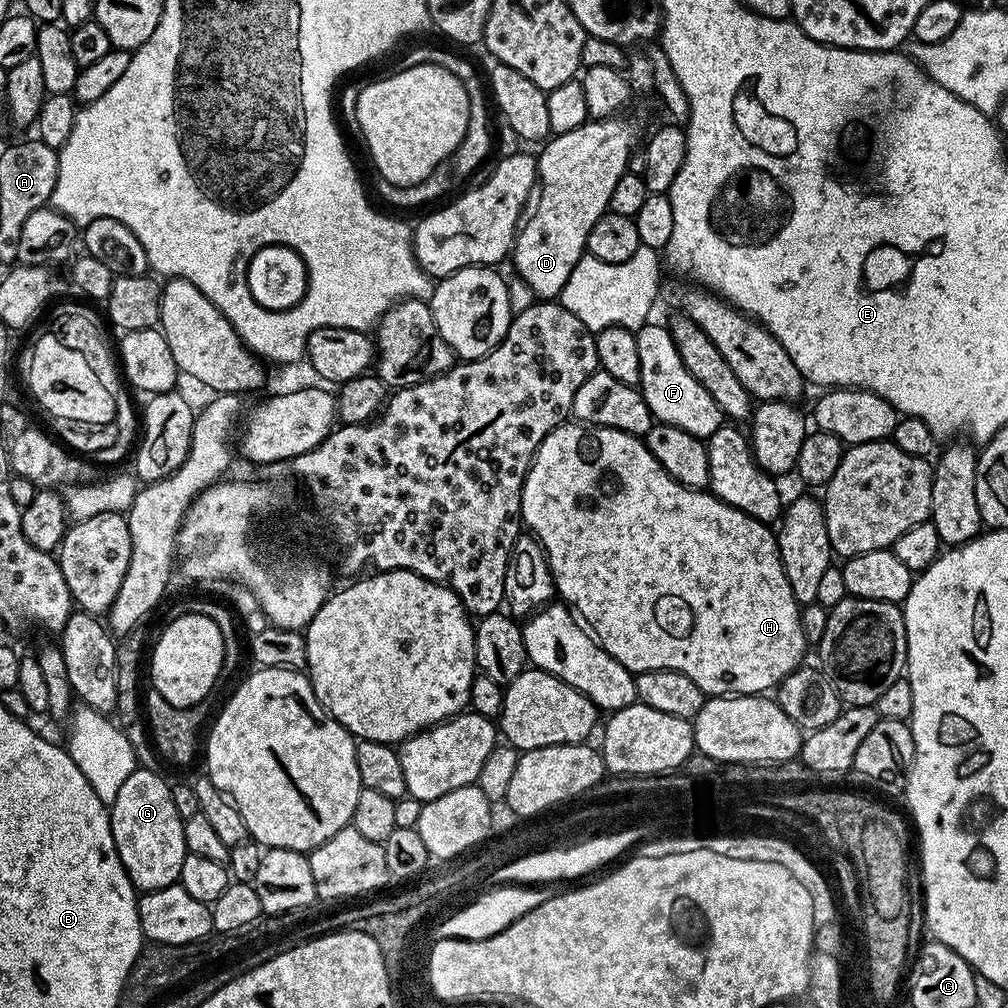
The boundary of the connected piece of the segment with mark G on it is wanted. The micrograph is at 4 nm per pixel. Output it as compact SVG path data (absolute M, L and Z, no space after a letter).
M137 766L130 778L126 778L126 782L118 789L118 798L114 798L110 806L110 815L114 846L118 850L122 866L128 871L133 888L141 893L153 892L179 881L182 862L188 856L188 847L184 837L184 817L178 814L174 806L172 784L169 781L164 781L152 768Z

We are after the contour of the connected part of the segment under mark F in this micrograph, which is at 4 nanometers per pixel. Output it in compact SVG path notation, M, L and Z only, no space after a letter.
M649 322L635 329L638 342L638 366L640 367L640 393L644 396L646 406L659 423L678 426L678 430L686 430L686 434L694 434L707 438L716 433L725 423L724 412L698 386L698 381L682 366L682 358L674 346L674 338L663 323Z

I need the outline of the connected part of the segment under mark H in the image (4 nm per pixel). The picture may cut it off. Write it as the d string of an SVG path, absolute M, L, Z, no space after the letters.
M565 422L555 428L544 438L526 474L520 495L520 518L523 527L540 541L548 555L552 583L556 585L559 599L587 625L600 647L605 648L622 666L626 666L629 672L635 674L665 668L686 674L686 678L690 678L690 682L698 685L709 697L733 694L751 696L775 689L780 681L801 667L803 660L800 659L806 649L800 625L801 605L796 603L784 573L776 545L777 533L761 520L750 518L750 514L742 514L742 510L722 502L711 491L687 488L670 478L670 474L662 470L658 458L650 454L641 437L613 428L585 426L579 422Z

